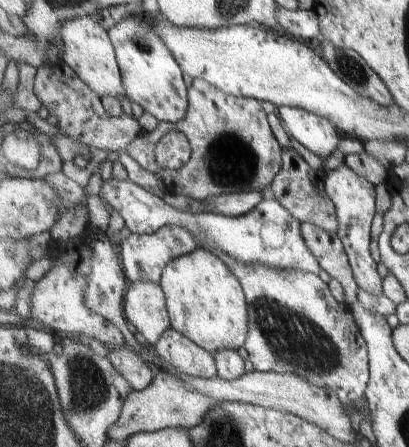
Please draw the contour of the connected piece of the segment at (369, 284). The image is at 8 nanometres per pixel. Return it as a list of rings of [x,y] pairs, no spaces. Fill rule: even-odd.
[[[344,165],[336,170],[331,170],[325,176],[325,189],[337,205],[338,233],[343,239],[356,282],[362,290],[374,296],[380,296],[383,294],[383,279],[378,270],[380,264],[372,256],[372,246],[370,246],[372,244],[370,242],[372,240],[372,222],[375,221],[374,214],[376,214],[376,188],[374,187],[375,185],[363,175]]]

